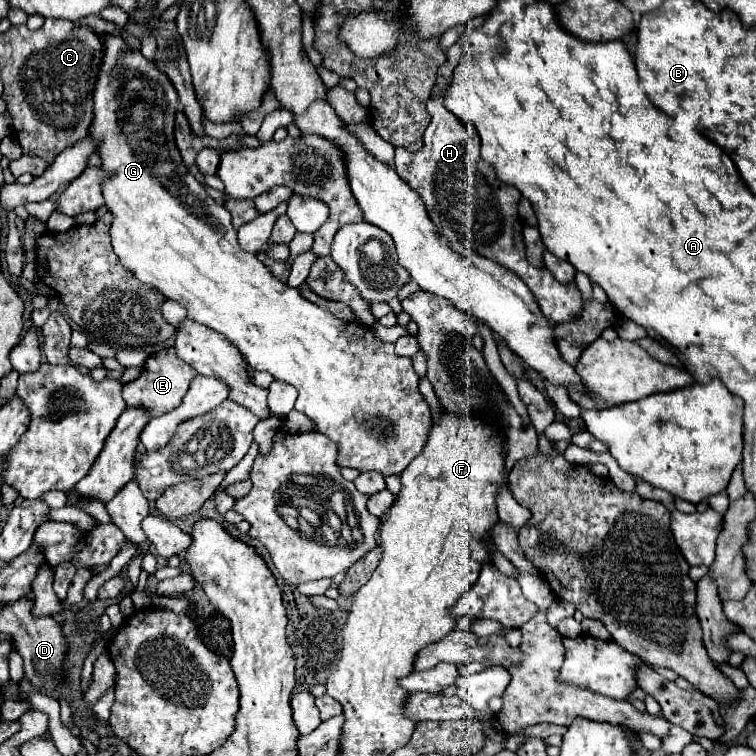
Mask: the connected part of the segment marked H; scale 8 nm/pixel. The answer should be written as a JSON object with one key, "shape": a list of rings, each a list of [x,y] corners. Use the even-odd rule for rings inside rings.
{"shape":[[[442,95],[428,101],[428,113],[432,115],[432,121],[424,133],[424,149],[410,153],[396,147],[394,165],[398,175],[424,199],[426,211],[436,223],[436,229],[448,239],[456,253],[462,251],[464,243],[470,251],[516,273],[528,285],[540,311],[552,325],[576,319],[582,311],[582,295],[576,283],[558,283],[546,267],[538,269],[528,263],[522,243],[522,223],[518,217],[518,201],[522,195],[514,187],[496,179],[494,167],[482,161],[478,133],[446,111]]]}

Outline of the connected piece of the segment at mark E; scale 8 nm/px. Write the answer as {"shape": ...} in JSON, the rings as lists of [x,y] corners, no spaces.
{"shape":[[[164,347],[146,359],[142,375],[138,379],[124,385],[122,397],[128,407],[144,407],[148,409],[150,417],[160,417],[180,405],[194,377],[196,377],[196,371],[188,363],[182,363],[182,359],[178,359],[174,347]]]}

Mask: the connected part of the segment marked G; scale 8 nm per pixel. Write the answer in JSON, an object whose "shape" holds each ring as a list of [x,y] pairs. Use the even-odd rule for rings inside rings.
{"shape":[[[102,33],[100,35],[102,45],[104,45],[104,57],[102,57],[102,67],[96,79],[96,87],[94,87],[94,119],[88,127],[88,135],[98,143],[98,155],[102,159],[102,171],[106,171],[110,177],[106,177],[102,181],[102,195],[104,195],[104,205],[106,209],[112,213],[112,227],[110,227],[110,237],[112,237],[112,247],[114,253],[118,255],[120,263],[134,273],[134,277],[138,281],[142,281],[144,285],[154,287],[158,293],[162,293],[166,299],[174,299],[178,301],[182,307],[188,309],[188,317],[196,323],[202,323],[206,327],[210,327],[212,331],[224,335],[230,343],[234,343],[234,347],[244,355],[246,363],[256,369],[256,371],[268,371],[274,379],[278,381],[286,381],[290,385],[294,385],[298,389],[298,401],[296,401],[296,409],[306,413],[318,427],[320,433],[328,435],[336,445],[338,445],[338,465],[340,467],[356,467],[360,471],[380,471],[384,477],[400,473],[408,467],[408,463],[424,449],[426,441],[428,441],[428,433],[432,427],[432,419],[430,419],[430,409],[428,403],[424,401],[424,397],[418,391],[418,377],[414,373],[412,367],[412,359],[408,357],[396,357],[394,353],[394,343],[384,343],[378,341],[372,333],[372,329],[366,329],[360,323],[344,323],[338,317],[334,317],[330,311],[320,309],[318,305],[306,301],[298,289],[288,287],[286,283],[282,283],[280,279],[276,279],[268,267],[252,253],[246,253],[240,249],[238,239],[236,239],[236,229],[232,225],[230,213],[218,205],[204,189],[204,185],[196,179],[196,177],[188,177],[188,169],[182,163],[180,151],[176,149],[174,143],[174,115],[178,111],[178,93],[174,89],[174,85],[170,83],[170,79],[166,77],[166,73],[162,73],[154,61],[148,61],[140,49],[134,49],[132,45],[128,45],[128,41],[124,37],[112,35],[112,33]]]}

